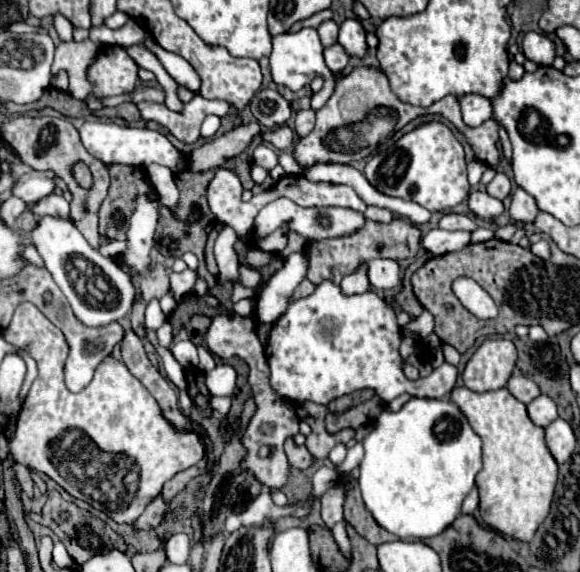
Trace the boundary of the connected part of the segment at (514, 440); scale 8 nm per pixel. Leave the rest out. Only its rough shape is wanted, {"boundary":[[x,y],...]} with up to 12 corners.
{"boundary":[[454,387],[482,439],[484,523],[530,541],[558,463],[506,387]]}

